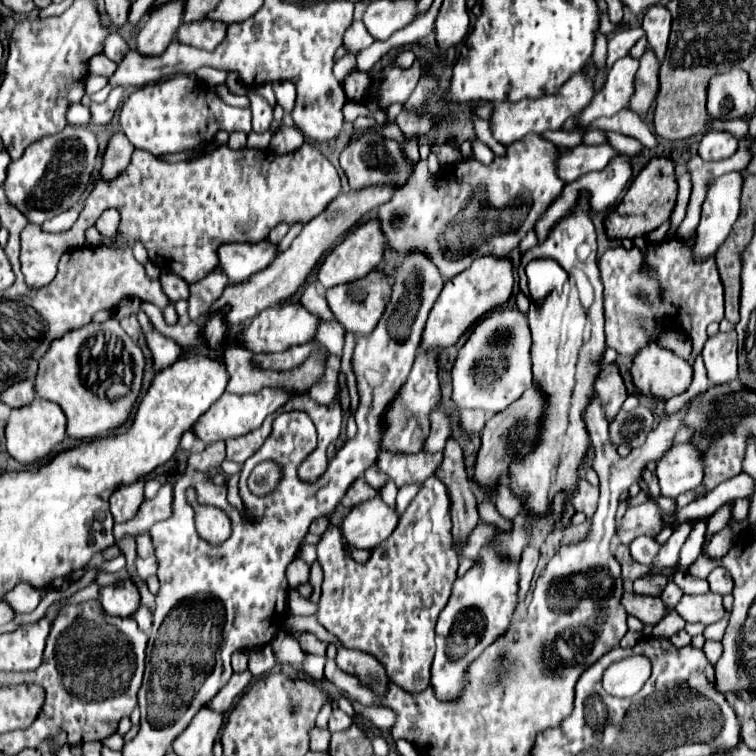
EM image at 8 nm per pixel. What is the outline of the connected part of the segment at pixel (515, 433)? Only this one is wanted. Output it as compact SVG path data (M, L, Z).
M535 386L529 388L527 394L523 394L519 400L515 400L509 408L503 412L497 412L483 428L481 432L481 450L477 454L475 464L475 480L479 486L493 490L495 482L501 474L507 474L507 464L527 452L531 452L537 428L535 428L535 416L539 416L539 408L543 408L543 402L539 400L539 392L535 392Z

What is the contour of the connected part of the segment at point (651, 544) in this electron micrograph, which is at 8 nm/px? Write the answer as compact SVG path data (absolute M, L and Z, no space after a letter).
M639 536L631 542L629 548L631 548L631 556L635 562L639 562L643 566L651 566L655 562L655 556L661 546L649 536Z

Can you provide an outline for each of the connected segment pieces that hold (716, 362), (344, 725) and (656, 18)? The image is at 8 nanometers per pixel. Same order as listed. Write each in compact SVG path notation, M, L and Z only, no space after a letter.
M719 332L715 336L709 336L709 340L703 346L703 362L707 368L709 382L713 386L725 384L735 380L737 376L737 344L735 344L735 332Z
M333 710L331 718L329 718L329 730L331 732L341 732L341 730L347 730L349 726L353 724L353 720L343 712L343 710Z
M655 4L651 6L643 16L643 30L649 40L649 46L653 48L657 60L663 60L667 50L667 40L671 32L671 14L665 6Z

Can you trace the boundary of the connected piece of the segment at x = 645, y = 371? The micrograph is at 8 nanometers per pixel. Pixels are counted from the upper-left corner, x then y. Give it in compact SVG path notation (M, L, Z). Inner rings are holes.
M649 344L641 348L631 364L631 380L637 392L645 398L669 400L683 394L691 382L693 368L687 360L679 358L671 350Z

